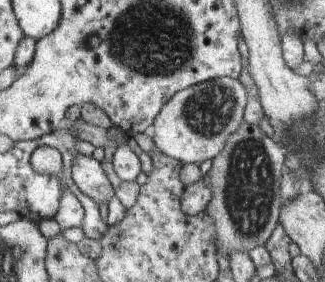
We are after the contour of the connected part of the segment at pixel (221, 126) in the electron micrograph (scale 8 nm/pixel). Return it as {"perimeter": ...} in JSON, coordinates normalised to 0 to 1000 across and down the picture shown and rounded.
{"perimeter":[[[677,277],[628,291],[575,319],[548,326],[505,379],[495,404],[486,404],[465,475],[483,514],[480,535],[508,553],[535,560],[560,582],[618,578],[634,567],[655,567],[671,546],[692,532],[708,489],[751,443],[751,383],[763,369],[763,333],[751,298],[732,280]]]}

